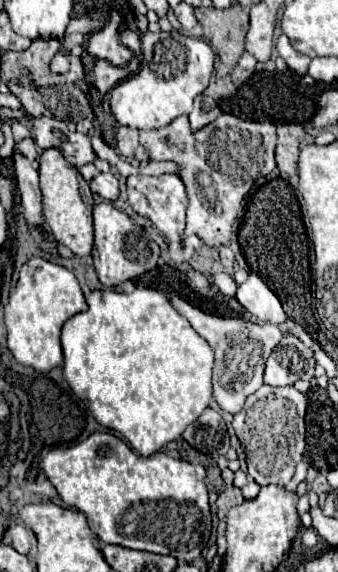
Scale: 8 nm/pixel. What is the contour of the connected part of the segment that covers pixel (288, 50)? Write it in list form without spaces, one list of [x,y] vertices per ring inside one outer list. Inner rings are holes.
[[[283,34],[283,36],[279,36],[279,40],[277,40],[277,52],[279,52],[279,56],[287,62],[287,66],[293,70],[293,72],[297,72],[297,74],[307,74],[307,68],[309,68],[309,62],[311,62],[311,58],[309,56],[305,56],[305,54],[301,54],[301,52],[297,52],[291,44],[289,44],[289,38]]]

